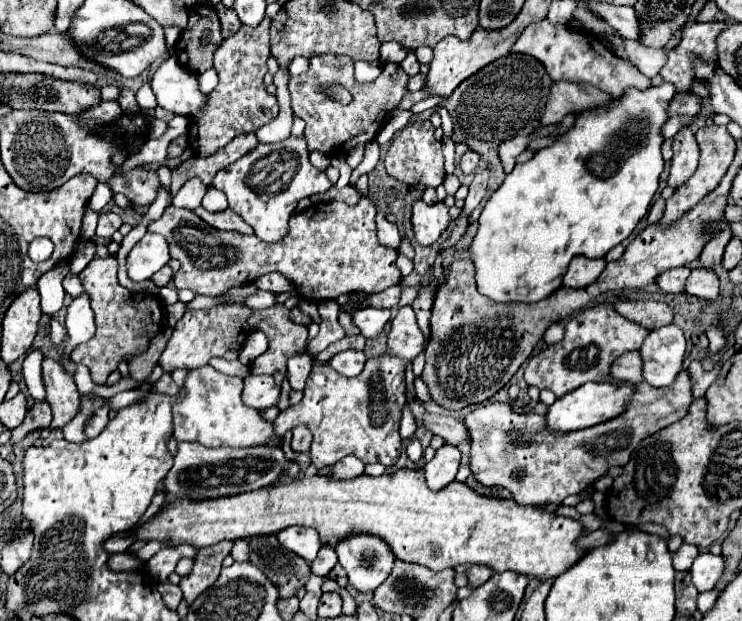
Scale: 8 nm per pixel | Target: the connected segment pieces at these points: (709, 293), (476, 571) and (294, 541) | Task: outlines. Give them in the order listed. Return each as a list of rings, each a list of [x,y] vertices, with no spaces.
[[[697,268],[691,272],[687,282],[687,294],[693,294],[703,300],[715,300],[719,296],[719,280],[713,270]]]
[[[471,566],[471,568],[467,570],[467,576],[469,576],[469,584],[471,584],[473,588],[477,588],[477,586],[485,584],[485,582],[493,576],[493,570],[491,570],[489,566]]]
[[[289,526],[281,532],[277,532],[277,540],[283,548],[305,558],[307,562],[313,562],[319,548],[321,548],[321,540],[319,540],[317,530],[307,528],[307,526]]]

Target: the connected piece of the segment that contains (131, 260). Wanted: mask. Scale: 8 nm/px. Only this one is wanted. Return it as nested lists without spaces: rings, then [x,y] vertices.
[[[147,232],[127,256],[127,274],[133,282],[151,278],[171,260],[167,242],[161,234]]]

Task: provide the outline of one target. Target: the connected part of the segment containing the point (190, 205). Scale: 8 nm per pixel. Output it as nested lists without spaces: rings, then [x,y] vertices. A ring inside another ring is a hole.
[[[197,178],[187,180],[181,186],[181,190],[173,196],[173,206],[195,210],[197,206],[201,206],[201,200],[203,200],[205,192],[207,192],[207,186],[201,184],[201,180],[197,180]]]

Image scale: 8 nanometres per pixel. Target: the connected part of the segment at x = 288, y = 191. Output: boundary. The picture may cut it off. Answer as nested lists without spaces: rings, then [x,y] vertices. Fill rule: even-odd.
[[[289,136],[287,140],[277,142],[277,144],[259,144],[249,154],[241,156],[237,162],[225,166],[213,178],[213,186],[227,196],[229,208],[233,208],[247,224],[251,224],[255,234],[261,240],[275,242],[287,234],[287,230],[289,230],[287,222],[289,222],[297,202],[311,194],[327,192],[333,184],[329,182],[325,172],[311,166],[305,138]],[[271,154],[279,154],[279,158],[273,164],[269,164],[265,168],[265,172],[251,172],[251,168],[257,160],[267,158]]]

